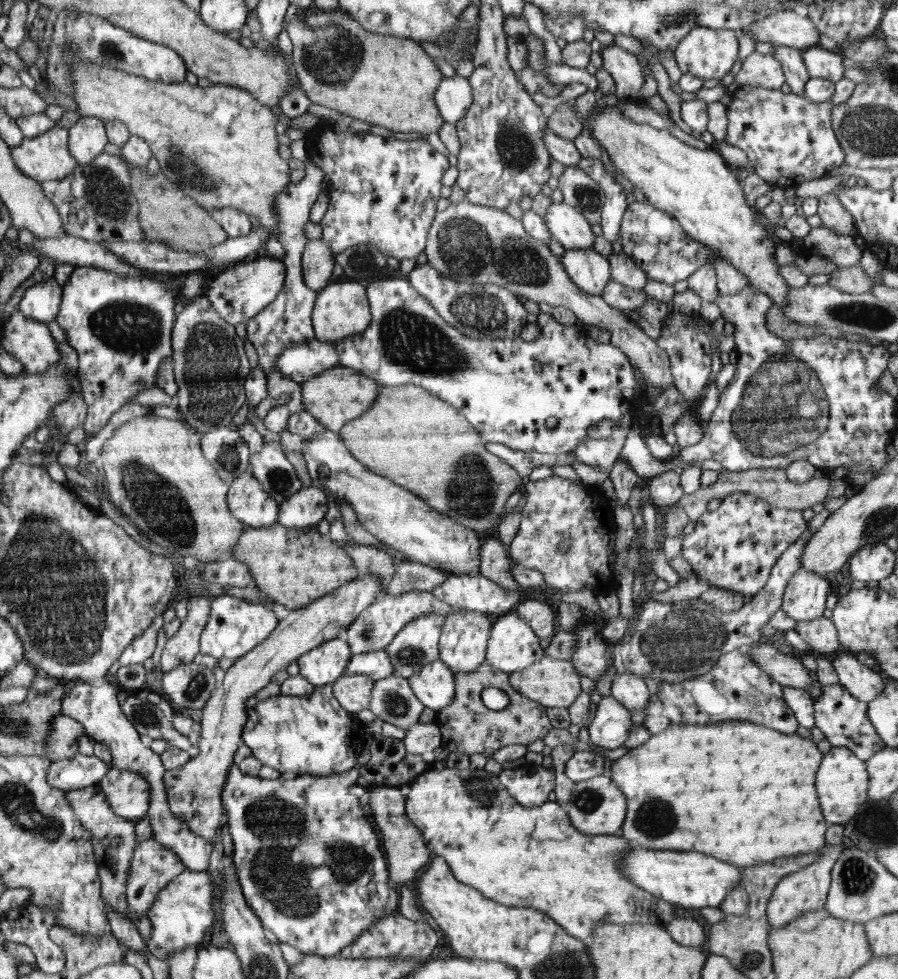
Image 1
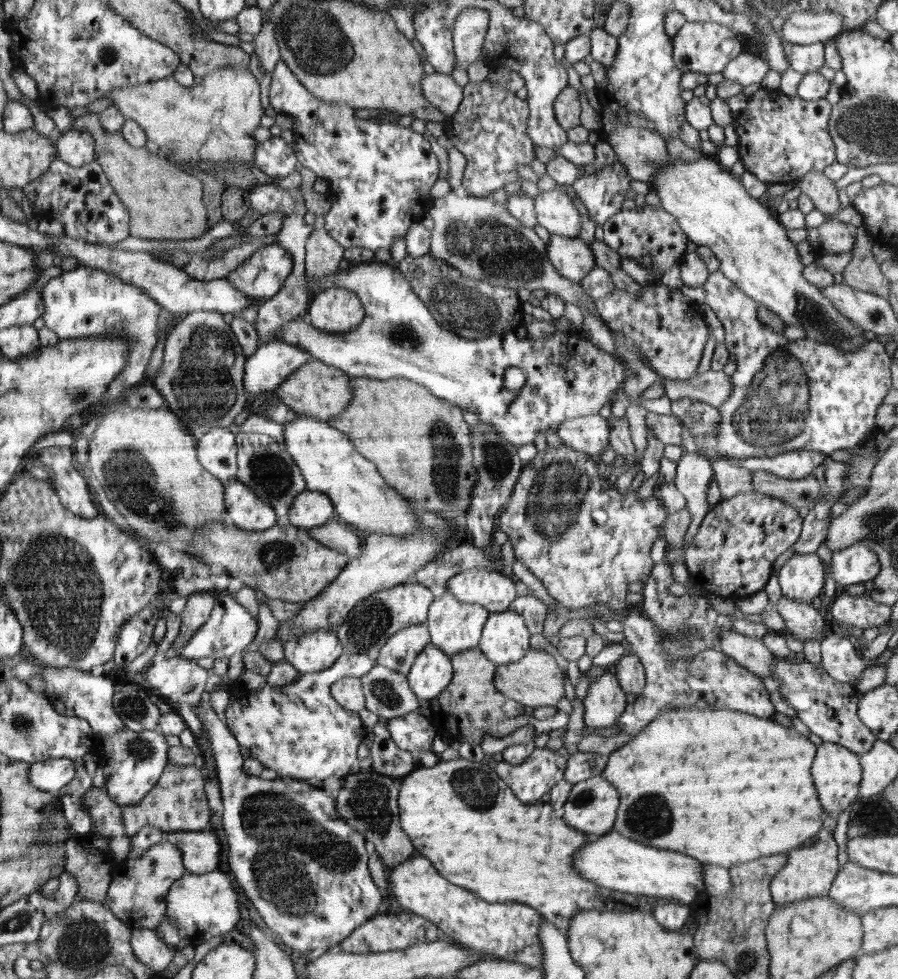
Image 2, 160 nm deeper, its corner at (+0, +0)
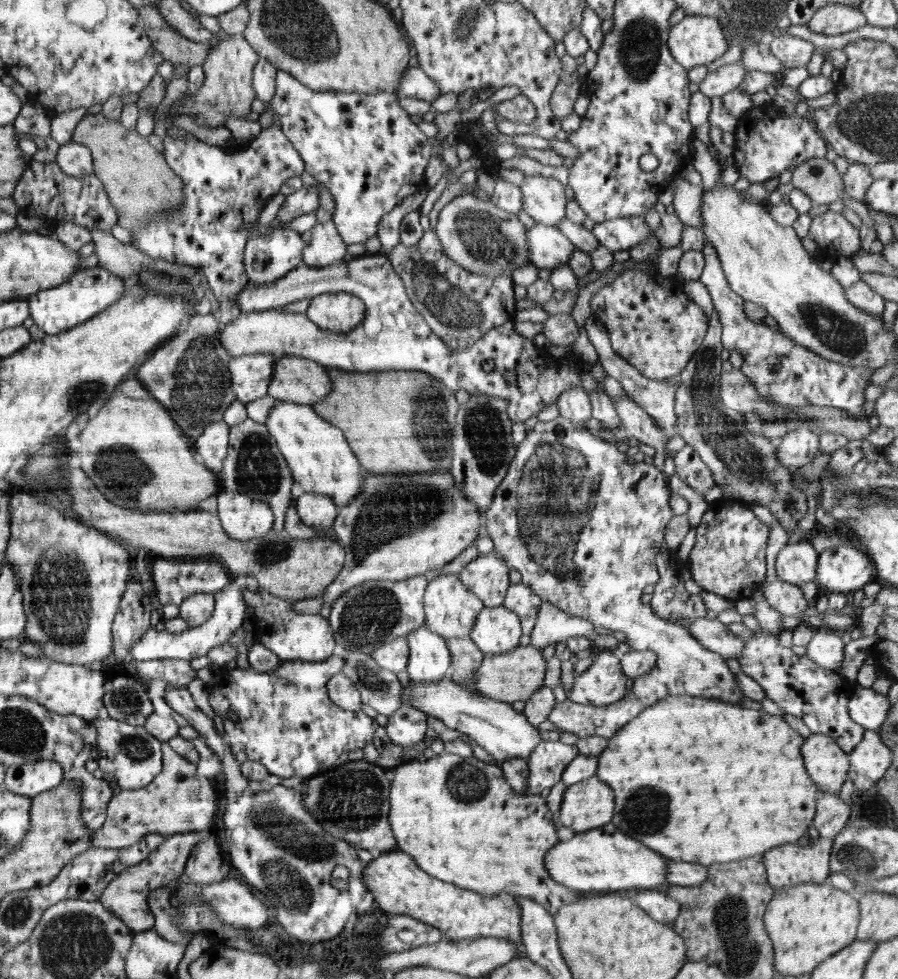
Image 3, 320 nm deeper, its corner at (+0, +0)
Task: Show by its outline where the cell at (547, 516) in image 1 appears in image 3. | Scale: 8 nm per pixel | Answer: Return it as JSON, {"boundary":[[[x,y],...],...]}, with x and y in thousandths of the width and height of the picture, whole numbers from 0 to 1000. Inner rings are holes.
{"boundary":[[[622,424],[620,427],[612,429],[612,431],[600,430],[595,437],[590,437],[590,439],[586,441],[586,447],[575,457],[575,464],[572,468],[570,468],[570,472],[568,472],[562,489],[552,497],[549,512],[538,523],[541,525],[540,533],[543,547],[549,552],[552,564],[559,566],[566,580],[572,581],[581,587],[580,596],[589,599],[595,604],[595,607],[598,607],[602,611],[602,615],[611,615],[630,627],[651,631],[656,633],[665,644],[694,646],[698,652],[697,657],[699,657],[706,665],[727,664],[732,668],[733,674],[731,674],[731,678],[724,686],[708,693],[704,704],[688,717],[671,722],[656,722],[637,717],[633,714],[622,718],[619,716],[615,725],[610,728],[609,734],[612,735],[615,740],[621,742],[624,747],[637,748],[637,750],[641,750],[646,755],[659,751],[678,755],[685,748],[689,748],[697,739],[700,739],[707,731],[710,731],[719,722],[732,718],[733,715],[737,715],[742,713],[742,711],[768,710],[797,714],[825,721],[826,712],[830,711],[823,704],[822,698],[817,693],[817,687],[811,682],[811,677],[807,673],[801,668],[784,662],[784,660],[772,652],[768,645],[762,641],[762,639],[755,636],[743,635],[743,633],[735,631],[725,622],[724,617],[715,616],[713,613],[713,609],[717,607],[715,604],[717,600],[724,599],[724,597],[728,599],[734,592],[734,585],[732,584],[731,576],[728,576],[729,568],[738,561],[741,539],[743,533],[751,526],[745,516],[748,503],[739,489],[741,484],[736,482],[732,476],[717,473],[714,468],[710,468],[705,474],[700,474],[699,466],[696,462],[693,462],[690,458],[677,453],[673,446],[660,445],[654,437],[644,435],[644,433],[639,433],[637,430],[638,429],[634,427]]]}

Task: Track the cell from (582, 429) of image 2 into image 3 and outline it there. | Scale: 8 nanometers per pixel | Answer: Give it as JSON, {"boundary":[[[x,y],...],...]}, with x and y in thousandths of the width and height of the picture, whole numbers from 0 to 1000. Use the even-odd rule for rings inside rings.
{"boundary":[[[633,395],[627,398],[619,411],[621,421],[627,426],[638,429],[639,433],[653,437],[655,427],[658,425],[656,404],[649,395]]]}

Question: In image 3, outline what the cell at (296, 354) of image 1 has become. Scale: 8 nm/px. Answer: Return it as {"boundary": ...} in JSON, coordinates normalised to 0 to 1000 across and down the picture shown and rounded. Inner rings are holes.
{"boundary":[[[281,362],[256,368],[256,390],[265,411],[276,412],[298,402],[310,365]]]}

